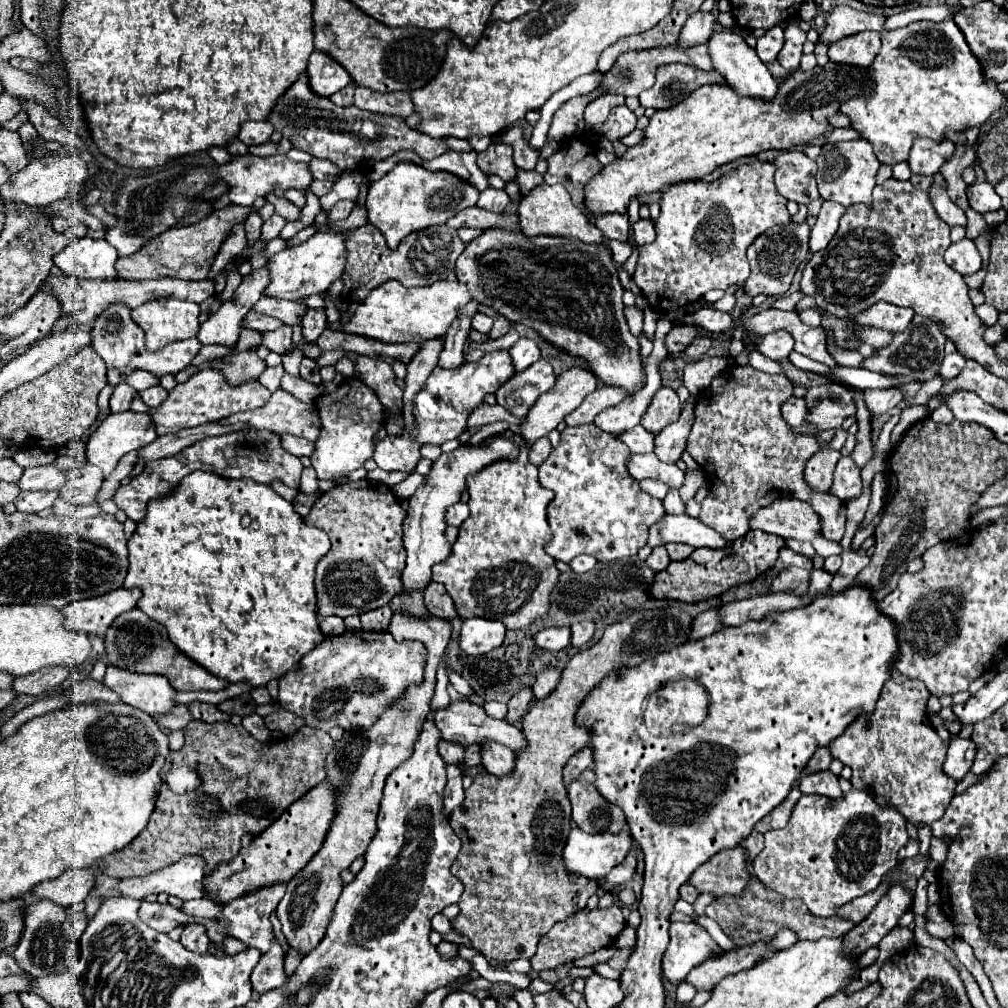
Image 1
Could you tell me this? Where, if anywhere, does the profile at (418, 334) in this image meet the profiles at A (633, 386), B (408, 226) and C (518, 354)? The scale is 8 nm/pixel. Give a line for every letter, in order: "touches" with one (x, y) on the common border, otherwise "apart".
A: touches (465, 287)
B: apart
C: apart

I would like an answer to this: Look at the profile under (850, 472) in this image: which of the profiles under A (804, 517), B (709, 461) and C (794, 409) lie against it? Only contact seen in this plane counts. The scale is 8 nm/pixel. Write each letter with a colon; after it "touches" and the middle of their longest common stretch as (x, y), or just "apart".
A: apart
B: touches (836, 496)
C: apart

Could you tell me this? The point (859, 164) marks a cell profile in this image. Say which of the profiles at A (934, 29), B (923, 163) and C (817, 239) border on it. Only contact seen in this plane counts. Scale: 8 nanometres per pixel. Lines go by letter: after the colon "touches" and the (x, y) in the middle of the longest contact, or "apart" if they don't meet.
A: touches (872, 149)
B: apart
C: touches (836, 202)

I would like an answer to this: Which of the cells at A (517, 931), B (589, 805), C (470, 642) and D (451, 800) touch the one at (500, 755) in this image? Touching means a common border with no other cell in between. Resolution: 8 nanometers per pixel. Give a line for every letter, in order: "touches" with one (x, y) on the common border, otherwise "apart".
A: touches (509, 774)
B: apart
C: apart
D: apart

